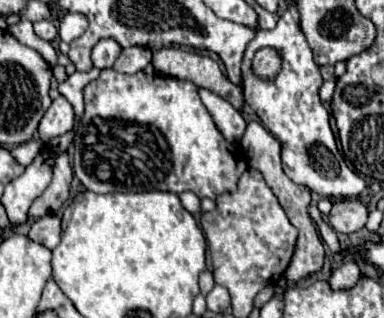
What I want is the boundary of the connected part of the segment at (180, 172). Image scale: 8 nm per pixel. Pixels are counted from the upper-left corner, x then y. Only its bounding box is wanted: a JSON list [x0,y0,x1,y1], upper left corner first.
[71,69,248,199]

